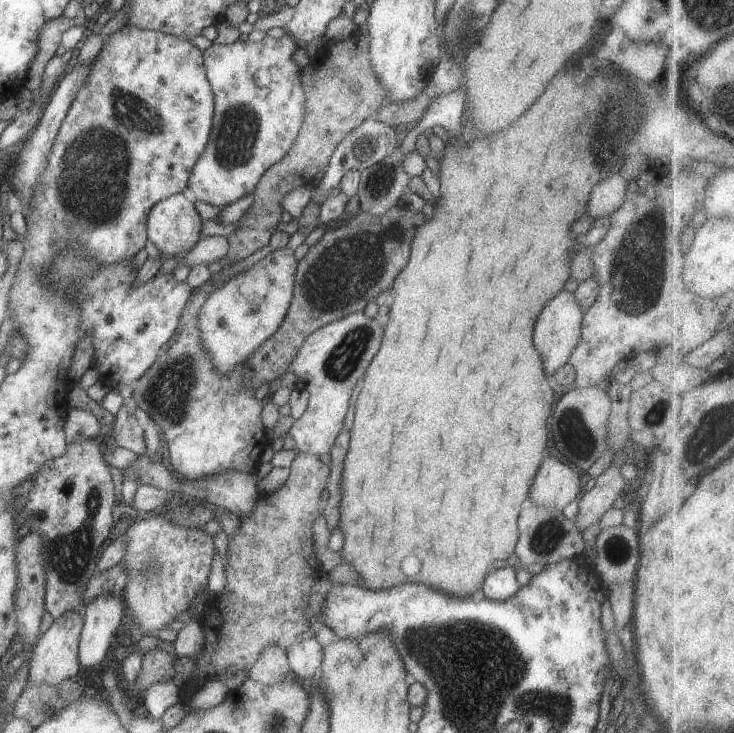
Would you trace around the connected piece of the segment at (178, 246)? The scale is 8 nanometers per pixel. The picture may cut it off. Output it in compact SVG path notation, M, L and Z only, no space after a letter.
M182 193L158 201L147 216L147 237L165 259L198 242L202 226L195 204Z

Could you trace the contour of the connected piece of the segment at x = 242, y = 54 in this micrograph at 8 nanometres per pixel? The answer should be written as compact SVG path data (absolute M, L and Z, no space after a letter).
M267 34L259 41L242 37L230 44L214 42L203 52L203 65L213 90L215 111L210 138L193 166L188 183L198 201L223 209L247 197L254 192L265 172L282 161L294 146L304 122L306 102L301 83L303 70L292 58L300 47L288 34L280 38Z

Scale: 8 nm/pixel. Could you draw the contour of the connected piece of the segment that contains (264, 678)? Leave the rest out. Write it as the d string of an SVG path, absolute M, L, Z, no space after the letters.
M268 647L249 670L249 676L256 682L270 686L287 680L286 676L290 671L287 652L280 647Z

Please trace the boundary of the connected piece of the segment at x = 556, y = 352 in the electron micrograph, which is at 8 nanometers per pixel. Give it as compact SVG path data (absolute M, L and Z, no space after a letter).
M564 290L562 294L558 294L554 300L550 300L542 314L538 316L538 322L534 326L534 346L540 352L542 364L547 377L551 377L559 368L568 364L570 355L581 339L582 334L582 319L585 310L577 301L575 294Z

